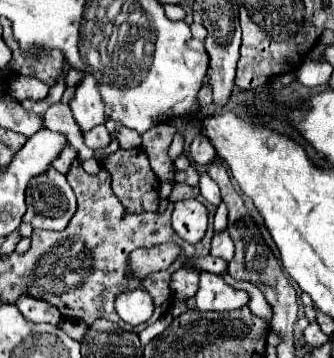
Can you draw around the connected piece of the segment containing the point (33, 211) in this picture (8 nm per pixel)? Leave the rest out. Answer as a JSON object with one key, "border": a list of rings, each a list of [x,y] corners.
{"border":[[[52,166],[32,178],[26,190],[24,222],[32,228],[64,230],[76,212],[76,196],[64,174]]]}

